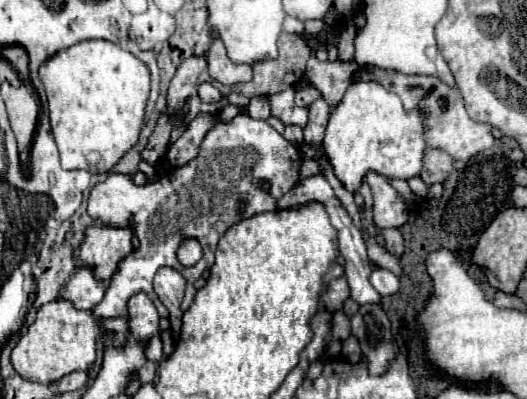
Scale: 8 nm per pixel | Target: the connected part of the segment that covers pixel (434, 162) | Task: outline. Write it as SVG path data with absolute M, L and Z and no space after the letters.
M427 149L421 179L429 185L443 183L453 169L453 157L449 153L443 153L441 149Z

